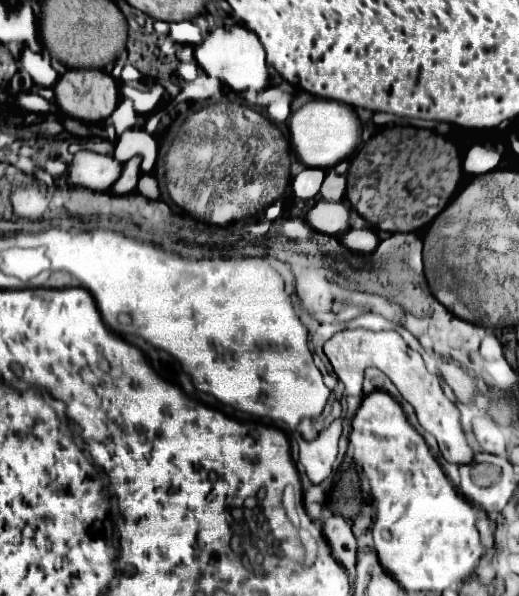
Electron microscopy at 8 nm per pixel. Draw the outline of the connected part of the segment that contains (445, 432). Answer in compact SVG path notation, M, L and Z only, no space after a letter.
M386 330L386 332L364 332L364 334L374 338L374 342L370 340L368 344L360 346L362 354L358 354L358 356L364 358L364 360L360 360L364 364L364 368L374 366L378 370L386 370L386 376L394 382L394 386L404 396L404 400L414 406L420 426L438 440L442 456L452 464L468 464L472 460L472 448L468 446L466 436L462 432L460 412L458 412L456 404L452 404L440 388L440 378L426 370L422 356L418 352L414 352L412 348L408 348L398 332Z

